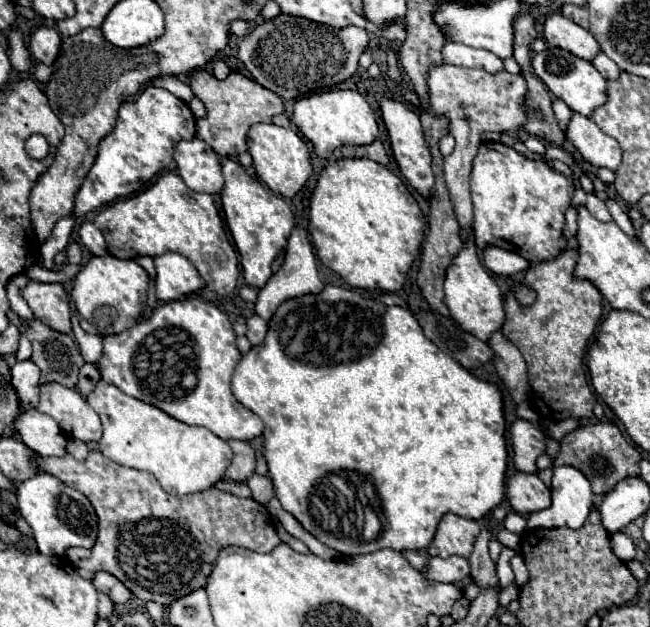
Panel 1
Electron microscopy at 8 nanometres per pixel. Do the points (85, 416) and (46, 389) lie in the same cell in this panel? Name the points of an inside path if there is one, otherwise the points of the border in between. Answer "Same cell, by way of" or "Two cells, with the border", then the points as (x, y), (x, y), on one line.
Same cell, by way of (82, 415)

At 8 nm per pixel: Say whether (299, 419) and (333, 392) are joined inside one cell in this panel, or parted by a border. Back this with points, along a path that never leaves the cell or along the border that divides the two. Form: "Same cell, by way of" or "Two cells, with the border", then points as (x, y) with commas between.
Same cell, by way of (298, 412), (310, 398)

